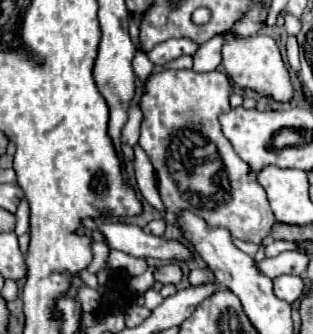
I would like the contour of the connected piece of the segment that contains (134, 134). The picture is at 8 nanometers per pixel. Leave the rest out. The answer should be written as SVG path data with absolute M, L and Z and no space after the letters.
M131 103L131 107L129 107L129 119L127 119L127 123L123 127L123 133L121 133L121 141L123 143L129 143L133 147L139 141L141 119L143 119L143 115L141 115L139 103Z

